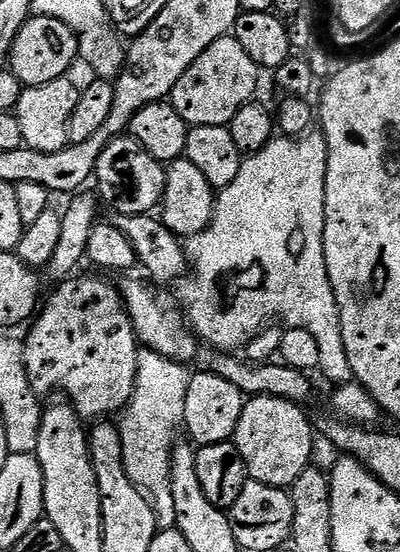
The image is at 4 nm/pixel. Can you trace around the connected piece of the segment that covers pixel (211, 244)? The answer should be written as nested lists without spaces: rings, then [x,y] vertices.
[[[310,131],[300,137],[277,135],[267,143],[267,147],[263,147],[257,153],[248,154],[241,162],[239,175],[235,175],[235,183],[231,183],[216,194],[213,218],[209,220],[208,227],[199,231],[199,235],[188,238],[184,242],[185,256],[191,268],[186,272],[180,284],[176,286],[178,289],[175,289],[175,297],[194,334],[204,344],[206,341],[207,344],[214,345],[212,347],[214,350],[222,353],[232,354],[234,351],[244,350],[257,334],[274,320],[272,317],[285,317],[284,324],[288,328],[311,331],[311,335],[315,335],[315,339],[319,343],[319,373],[322,373],[327,380],[333,381],[334,386],[339,386],[350,384],[354,380],[354,376],[351,371],[351,363],[347,363],[347,347],[343,347],[343,327],[339,323],[339,307],[335,303],[335,295],[331,287],[331,279],[327,275],[327,263],[325,262],[323,231],[325,230],[325,180],[327,179],[328,154],[329,148],[325,142],[325,134],[320,131]]]

